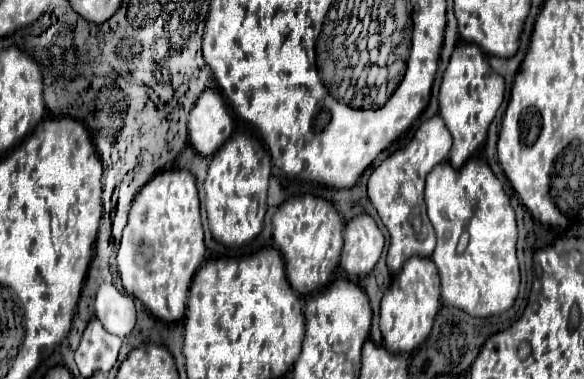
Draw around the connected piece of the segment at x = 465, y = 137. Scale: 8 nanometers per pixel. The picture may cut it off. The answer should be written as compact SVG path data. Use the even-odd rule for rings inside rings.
M460 42L446 66L442 84L440 84L440 116L446 122L450 134L452 134L452 150L450 150L450 166L462 168L462 164L478 150L478 146L486 140L488 126L496 116L496 110L500 108L504 98L504 78L498 76L488 62L484 60L484 54L476 44Z

